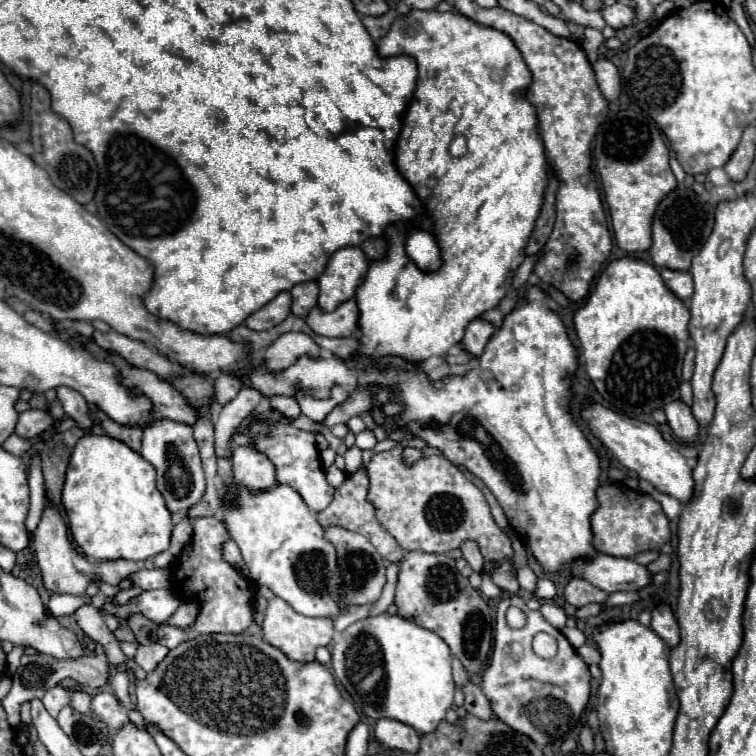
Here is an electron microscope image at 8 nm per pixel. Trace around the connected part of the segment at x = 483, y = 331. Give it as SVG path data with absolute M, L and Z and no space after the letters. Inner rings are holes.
M474 319L468 327L466 327L466 335L462 339L464 349L472 355L472 357L480 357L488 339L494 335L494 325L484 321L484 319Z

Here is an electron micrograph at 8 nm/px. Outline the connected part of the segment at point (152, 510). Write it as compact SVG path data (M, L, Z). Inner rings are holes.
M84 435L70 457L62 489L70 531L86 557L96 561L144 561L168 549L172 515L156 489L156 469L122 441Z

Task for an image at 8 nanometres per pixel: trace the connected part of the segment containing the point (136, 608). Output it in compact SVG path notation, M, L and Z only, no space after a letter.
M156 589L156 591L142 591L138 597L130 599L124 605L118 603L116 599L106 601L102 605L102 611L108 615L114 615L120 623L128 621L132 615L138 613L138 615L144 615L150 621L162 625L176 613L180 603L182 601L176 597L176 593L172 589Z

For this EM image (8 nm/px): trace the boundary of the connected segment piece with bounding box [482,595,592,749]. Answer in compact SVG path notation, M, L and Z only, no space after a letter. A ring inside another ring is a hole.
M512 595L512 597L502 597L502 601L498 603L494 651L492 651L488 669L482 673L482 691L490 699L496 691L512 691L518 681L540 681L540 685L548 685L548 689L552 689L552 693L548 693L548 697L556 697L556 701L560 701L560 705L532 705L532 709L536 709L536 713L540 713L540 717L544 717L544 713L556 713L556 721L532 721L532 713L524 713L524 717L520 717L520 721L512 721L512 729L532 737L532 741L536 741L536 745L540 745L544 749L546 745L556 741L556 737L562 737L566 731L570 731L572 727L576 727L580 723L582 713L590 701L590 691L592 691L592 685L590 685L592 675L588 671L588 665L582 661L582 657L576 653L576 649L570 645L570 641L540 615L540 611L530 611L518 595ZM510 605L516 605L526 613L526 625L522 629L508 627L506 611ZM540 631L550 633L558 641L558 653L552 659L542 659L542 657L534 655L534 651L532 651L532 639Z

